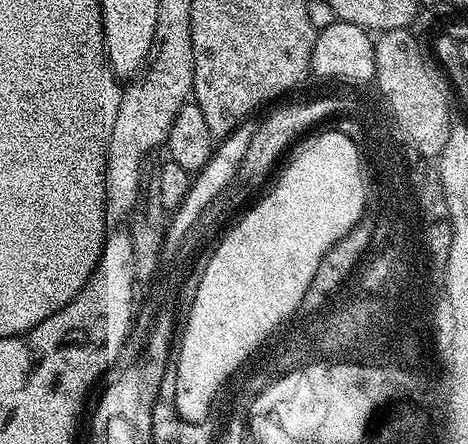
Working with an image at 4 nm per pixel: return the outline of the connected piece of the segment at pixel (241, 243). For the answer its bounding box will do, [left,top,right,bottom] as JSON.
[174,129,366,421]

